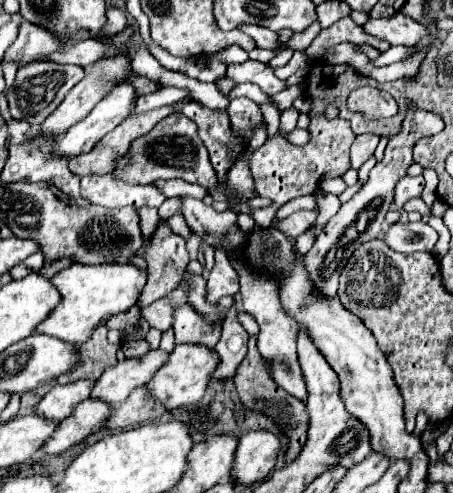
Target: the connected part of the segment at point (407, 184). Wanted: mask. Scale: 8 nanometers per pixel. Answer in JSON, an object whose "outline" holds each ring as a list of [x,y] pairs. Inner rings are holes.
{"outline":[[[406,176],[400,180],[400,184],[396,186],[396,196],[394,196],[394,206],[402,208],[402,204],[410,198],[416,198],[422,194],[424,190],[425,180],[420,176]]]}

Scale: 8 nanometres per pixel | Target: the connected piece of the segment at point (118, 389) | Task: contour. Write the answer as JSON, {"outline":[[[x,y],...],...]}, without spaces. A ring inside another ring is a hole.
{"outline":[[[150,350],[142,358],[128,358],[114,366],[108,366],[102,372],[100,380],[96,380],[90,398],[102,400],[106,404],[124,402],[134,388],[144,386],[152,378],[156,368],[160,368],[166,358],[168,354],[164,350]]]}

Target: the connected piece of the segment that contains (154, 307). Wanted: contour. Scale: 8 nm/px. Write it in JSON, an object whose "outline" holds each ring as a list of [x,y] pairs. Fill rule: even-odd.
{"outline":[[[176,290],[156,302],[152,302],[150,306],[146,306],[142,310],[142,316],[148,320],[150,328],[156,328],[156,330],[168,330],[172,328],[172,314],[178,306],[186,304],[186,296],[184,296],[184,290]]]}

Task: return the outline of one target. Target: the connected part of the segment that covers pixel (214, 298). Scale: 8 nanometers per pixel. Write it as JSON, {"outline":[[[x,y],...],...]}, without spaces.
{"outline":[[[218,248],[216,250],[216,264],[214,264],[214,268],[210,272],[210,278],[208,278],[206,298],[208,298],[208,302],[218,302],[222,296],[238,294],[238,290],[240,290],[238,274],[230,266],[224,250]]]}

